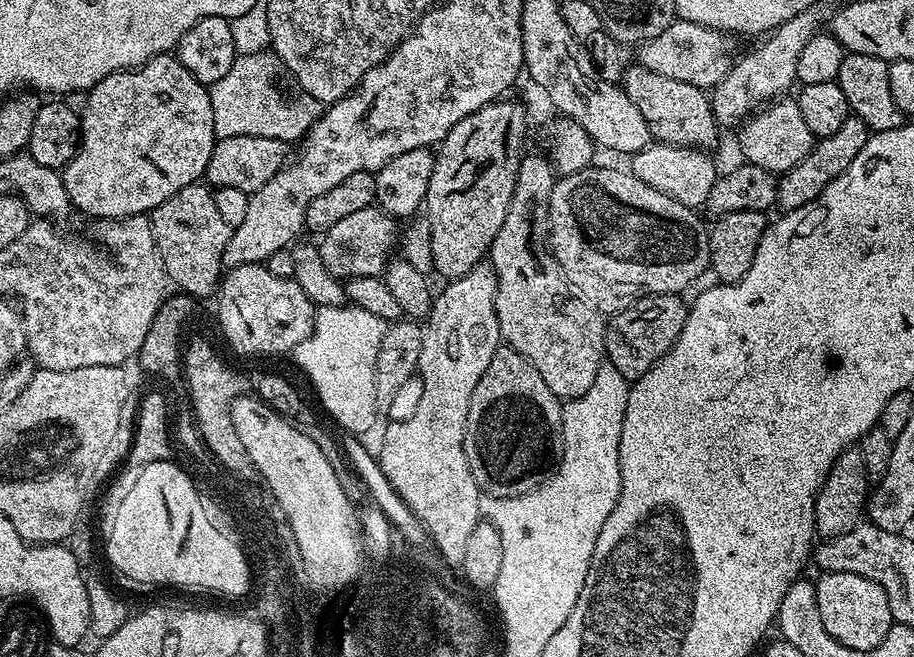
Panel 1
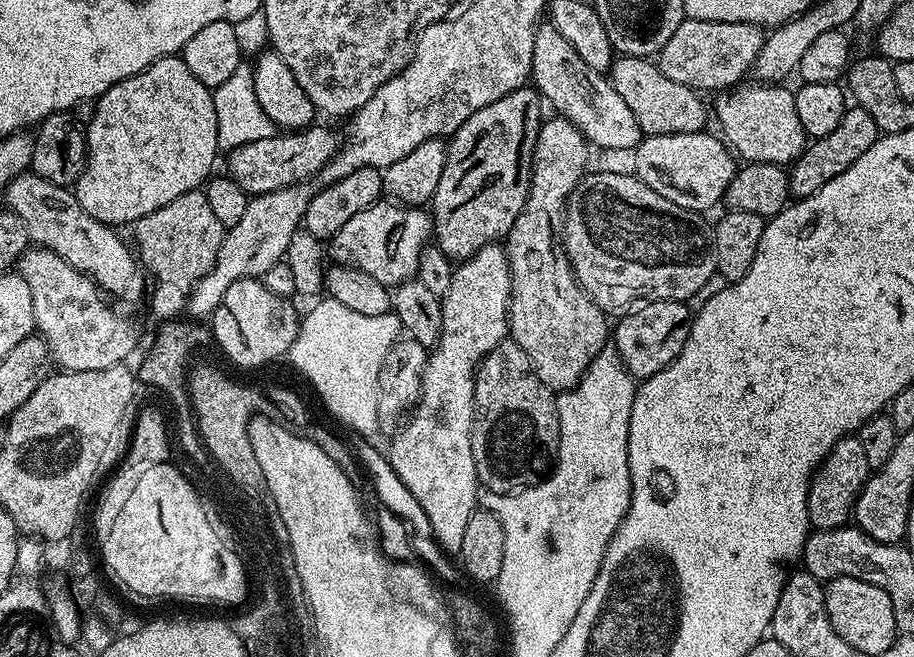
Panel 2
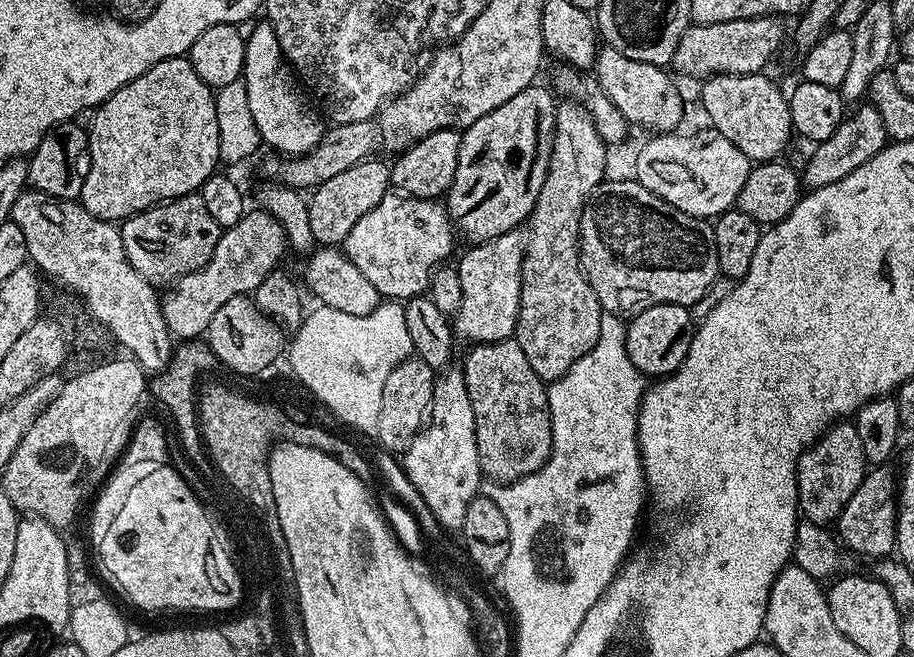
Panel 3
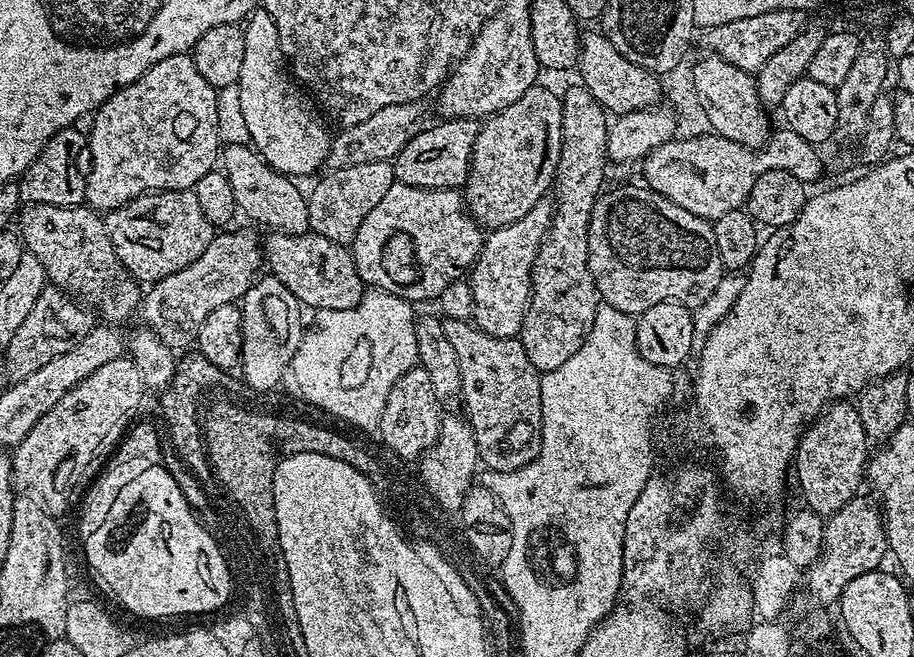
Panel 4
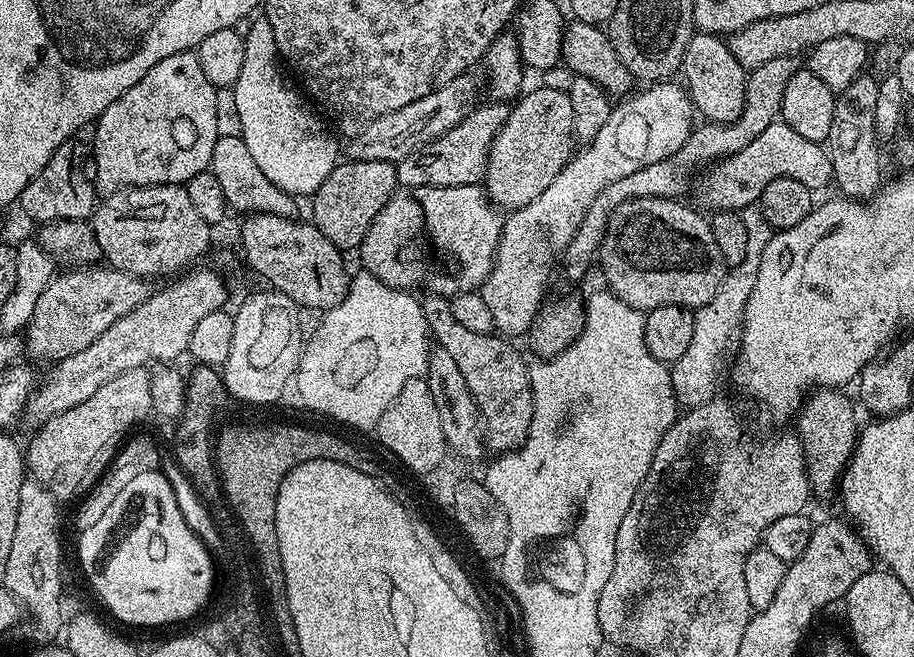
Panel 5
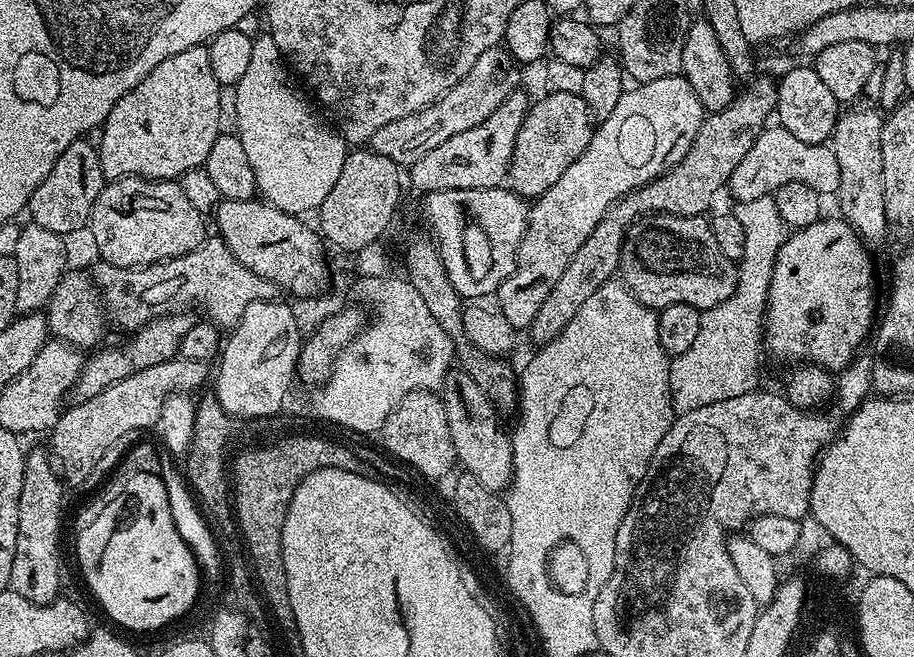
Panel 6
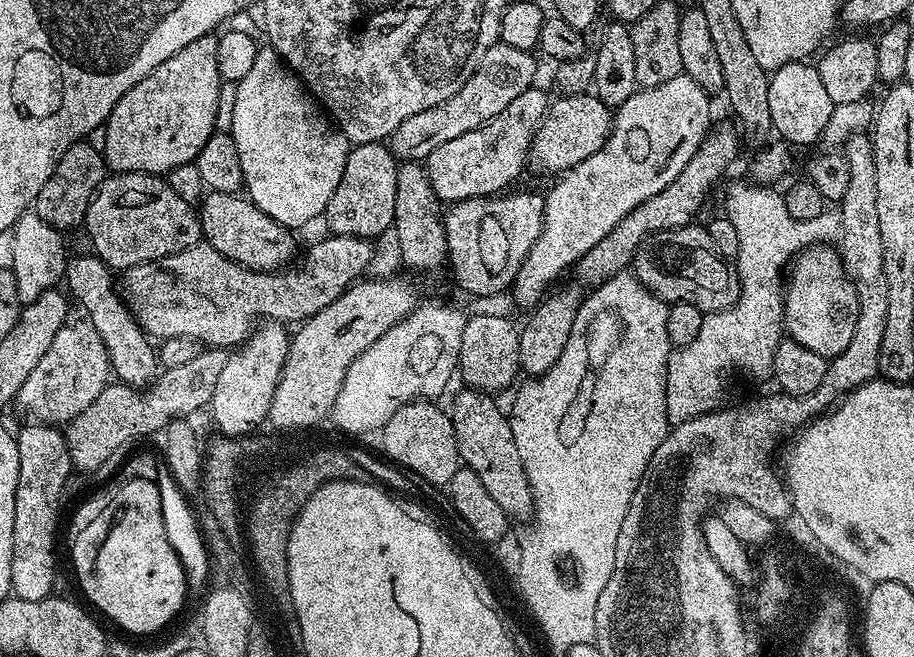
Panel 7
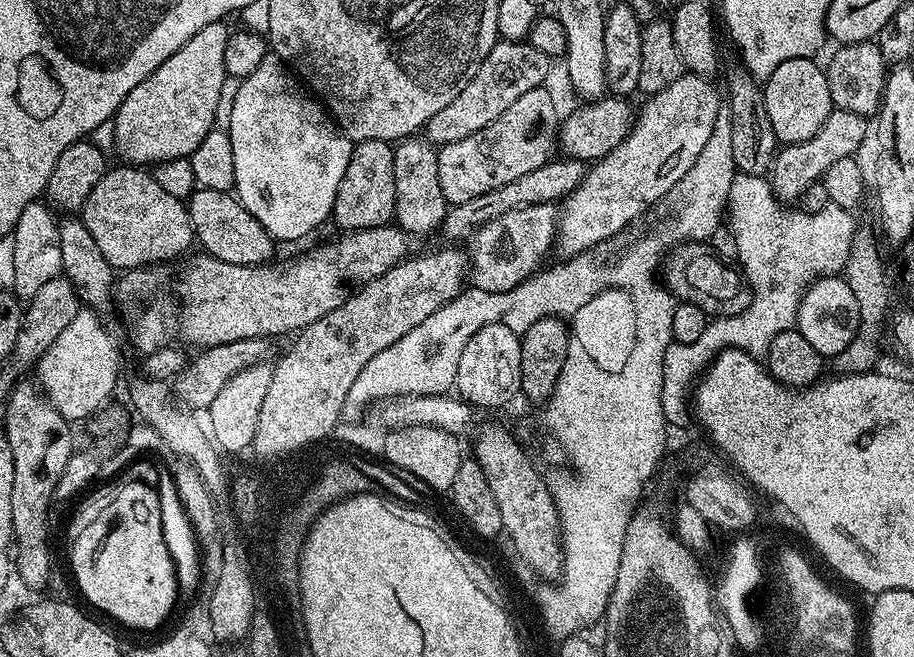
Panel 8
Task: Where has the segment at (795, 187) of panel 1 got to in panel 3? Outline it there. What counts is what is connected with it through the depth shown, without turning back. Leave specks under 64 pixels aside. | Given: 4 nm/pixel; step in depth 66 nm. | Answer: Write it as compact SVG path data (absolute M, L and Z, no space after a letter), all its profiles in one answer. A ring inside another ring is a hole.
M864 102L857 108L860 109L853 116L852 113L845 115L838 130L834 130L834 134L830 134L830 138L819 141L813 147L816 149L809 154L808 161L804 164L804 170L802 169L802 184L805 189L830 186L830 182L842 182L842 178L846 178L846 174L858 170L858 166L862 166L862 162L874 158L874 154L881 152L890 143L886 122L882 122L882 114L878 114L874 105L871 102Z

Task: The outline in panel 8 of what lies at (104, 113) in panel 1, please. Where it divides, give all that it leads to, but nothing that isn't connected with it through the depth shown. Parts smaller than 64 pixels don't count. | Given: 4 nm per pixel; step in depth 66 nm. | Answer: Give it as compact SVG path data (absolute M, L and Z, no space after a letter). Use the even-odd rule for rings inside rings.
M210 22L210 26L202 26L178 54L170 54L150 78L138 82L130 94L122 102L114 117L114 138L116 152L124 155L129 165L155 166L163 160L183 160L191 156L199 143L206 138L216 123L218 98L222 91L222 82L228 77L226 70L226 42L230 31L224 22Z

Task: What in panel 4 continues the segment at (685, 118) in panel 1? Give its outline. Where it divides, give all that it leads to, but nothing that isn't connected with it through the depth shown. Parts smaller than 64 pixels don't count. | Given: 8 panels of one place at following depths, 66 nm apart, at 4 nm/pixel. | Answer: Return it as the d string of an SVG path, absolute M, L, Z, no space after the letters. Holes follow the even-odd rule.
M585 31L580 38L580 59L578 61L579 83L594 94L604 111L617 117L644 108L654 108L662 100L662 80L657 73L647 72L642 66L634 66L630 58L622 58L618 50L604 37L603 31Z

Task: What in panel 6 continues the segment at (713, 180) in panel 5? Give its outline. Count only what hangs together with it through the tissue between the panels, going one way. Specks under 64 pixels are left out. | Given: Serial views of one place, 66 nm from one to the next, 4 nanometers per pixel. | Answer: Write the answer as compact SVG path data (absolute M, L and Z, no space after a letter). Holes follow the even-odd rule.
M779 126L765 127L764 131L758 134L754 146L750 146L746 158L738 162L726 188L729 193L732 191L733 201L750 202L754 198L772 196L788 182L804 182L821 197L835 197L840 190L840 171L831 143L807 144L794 138L790 130Z

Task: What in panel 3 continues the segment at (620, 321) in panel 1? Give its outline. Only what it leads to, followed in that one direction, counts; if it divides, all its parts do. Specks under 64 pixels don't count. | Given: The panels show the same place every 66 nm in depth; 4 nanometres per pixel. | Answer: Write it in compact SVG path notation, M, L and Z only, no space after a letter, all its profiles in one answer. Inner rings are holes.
M655 304L635 313L626 324L626 354L639 372L648 378L663 378L675 372L690 350L694 321L682 304Z

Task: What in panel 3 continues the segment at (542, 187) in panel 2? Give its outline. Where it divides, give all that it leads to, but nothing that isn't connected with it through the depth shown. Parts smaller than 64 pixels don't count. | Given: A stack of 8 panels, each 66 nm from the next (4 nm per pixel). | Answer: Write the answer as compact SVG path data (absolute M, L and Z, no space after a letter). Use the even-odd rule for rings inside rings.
M571 98L561 99L557 103L554 118L550 166L546 170L534 210L526 221L527 227L532 229L526 233L521 302L514 335L516 344L522 346L522 354L526 354L526 362L534 366L534 374L538 374L538 378L545 382L560 380L562 374L566 374L570 366L574 366L574 362L578 362L578 358L582 358L582 354L586 354L598 342L598 330L605 313L580 266L580 219L586 201L606 178L604 167L608 164L608 152L609 145L599 136L593 118L583 105Z

